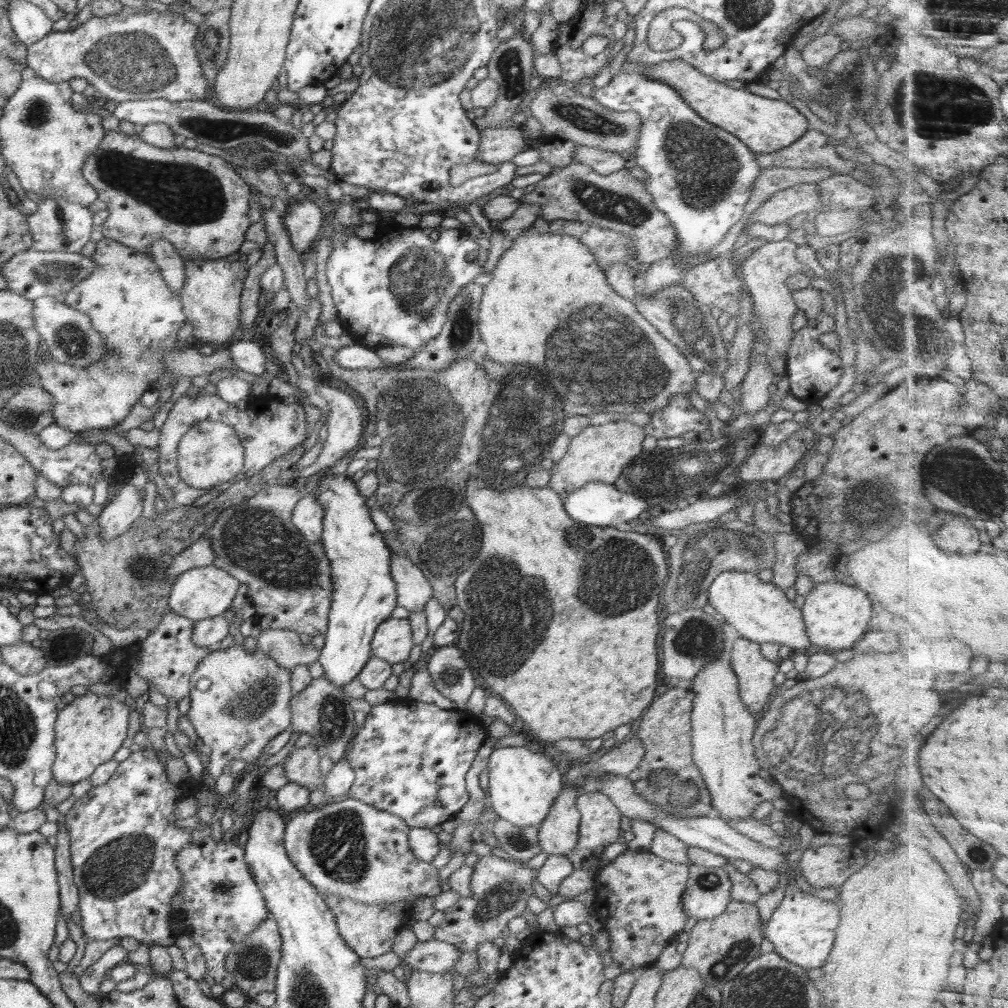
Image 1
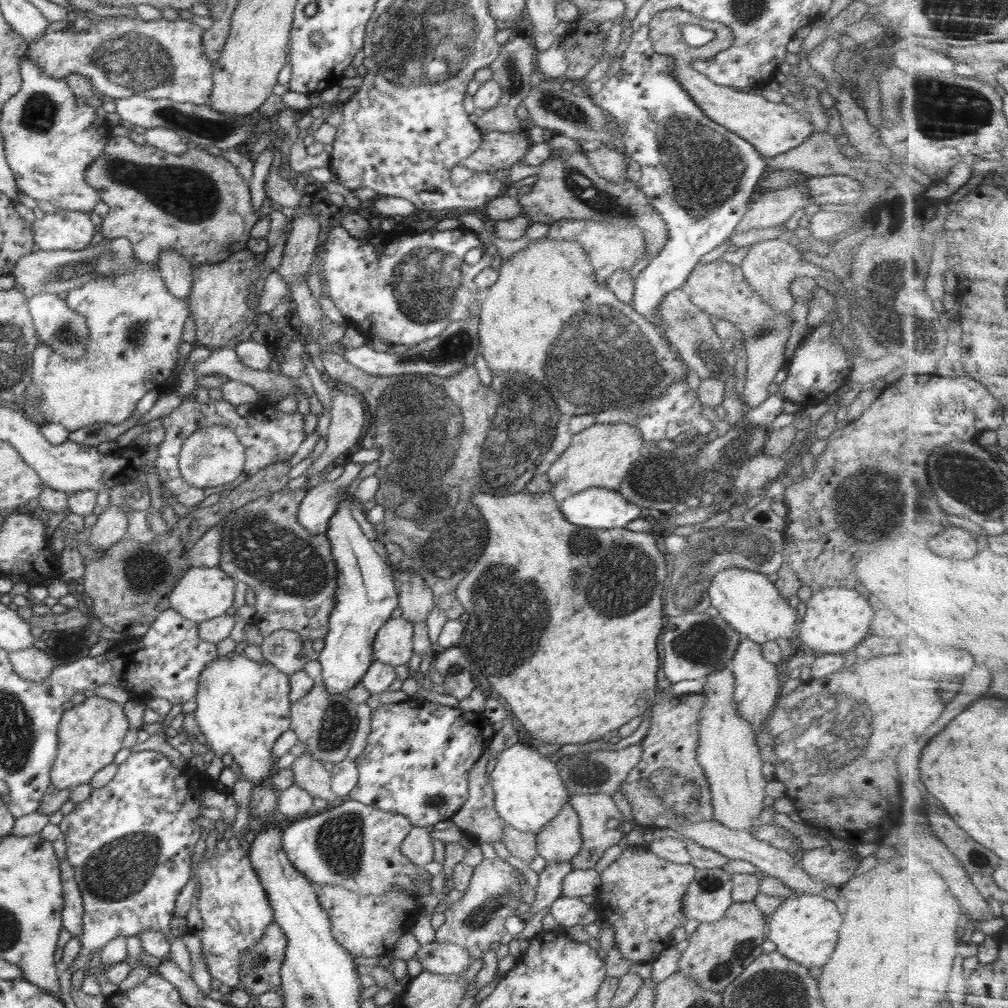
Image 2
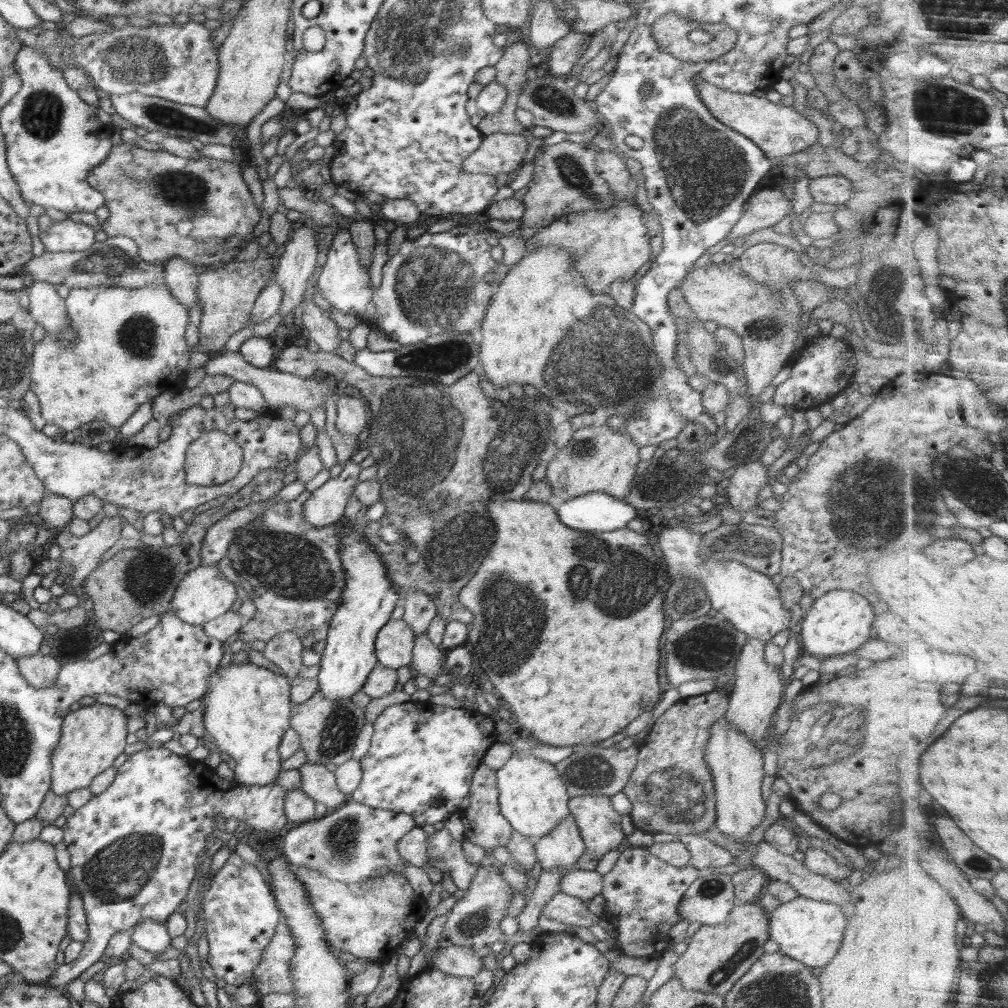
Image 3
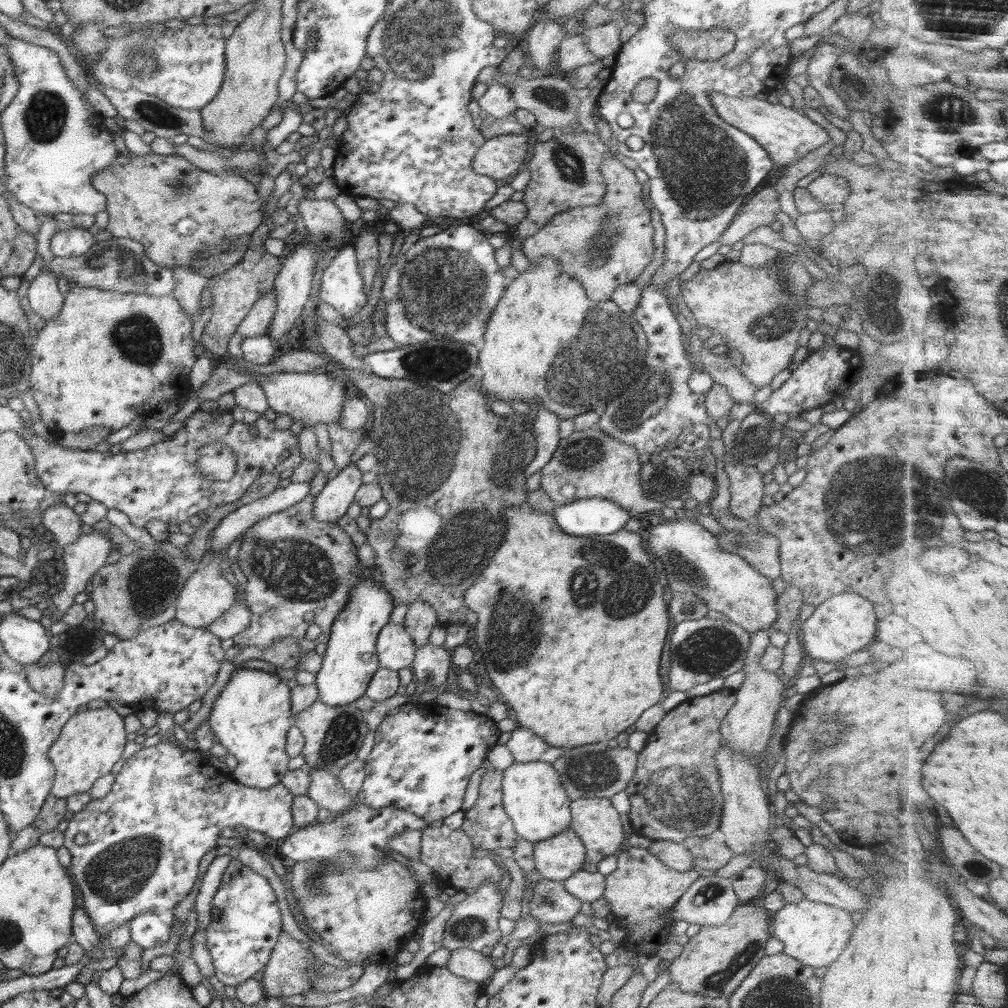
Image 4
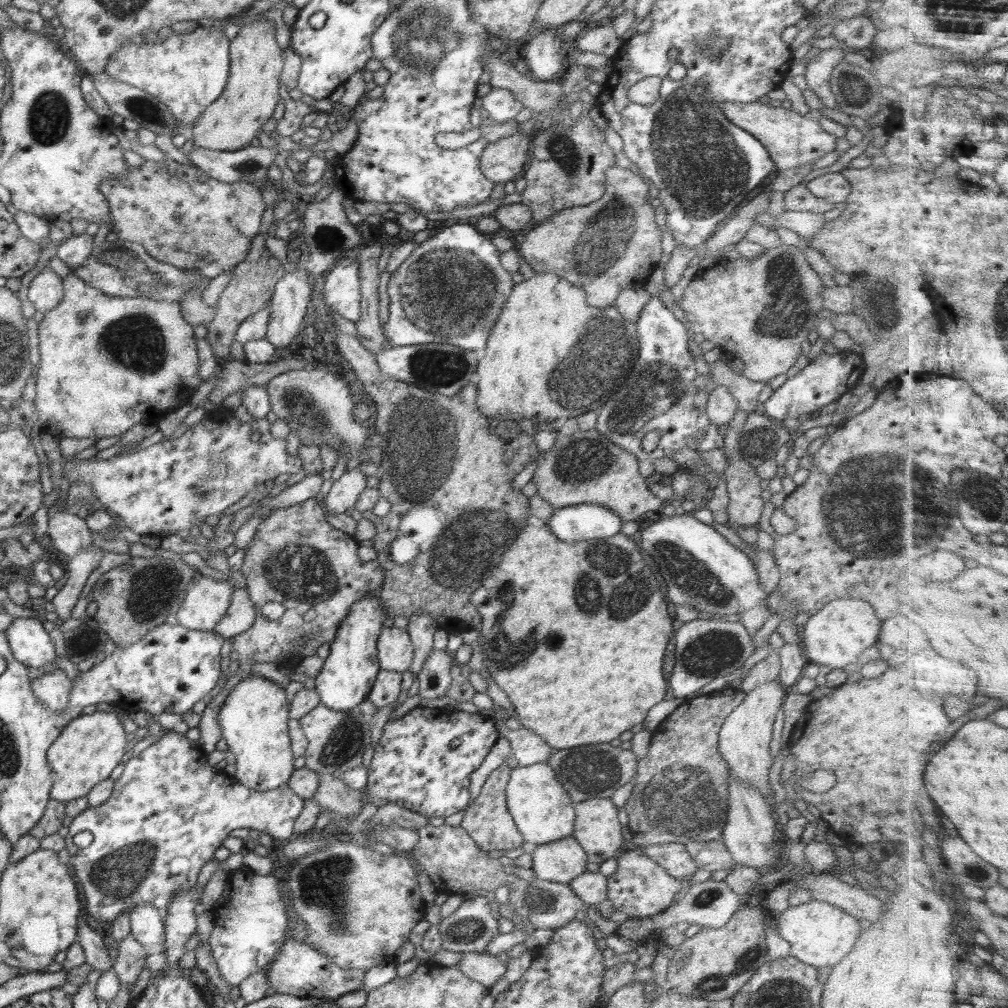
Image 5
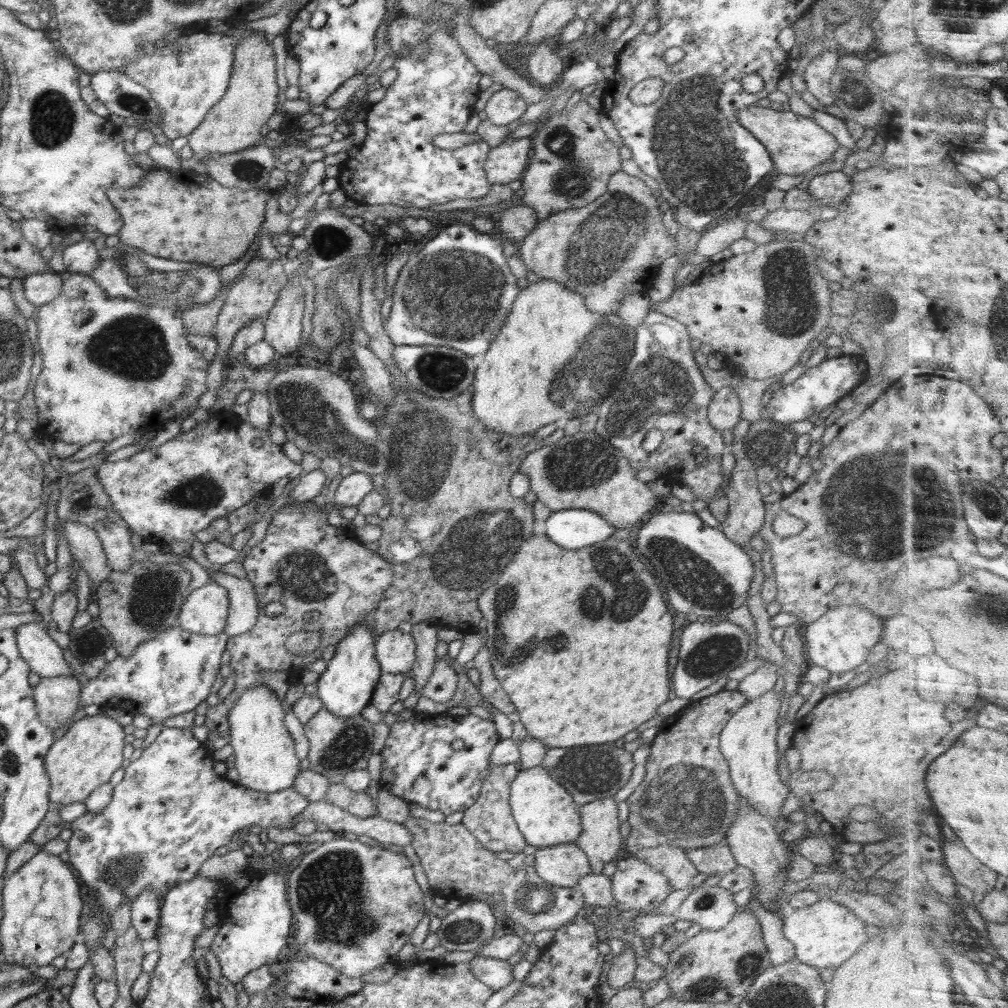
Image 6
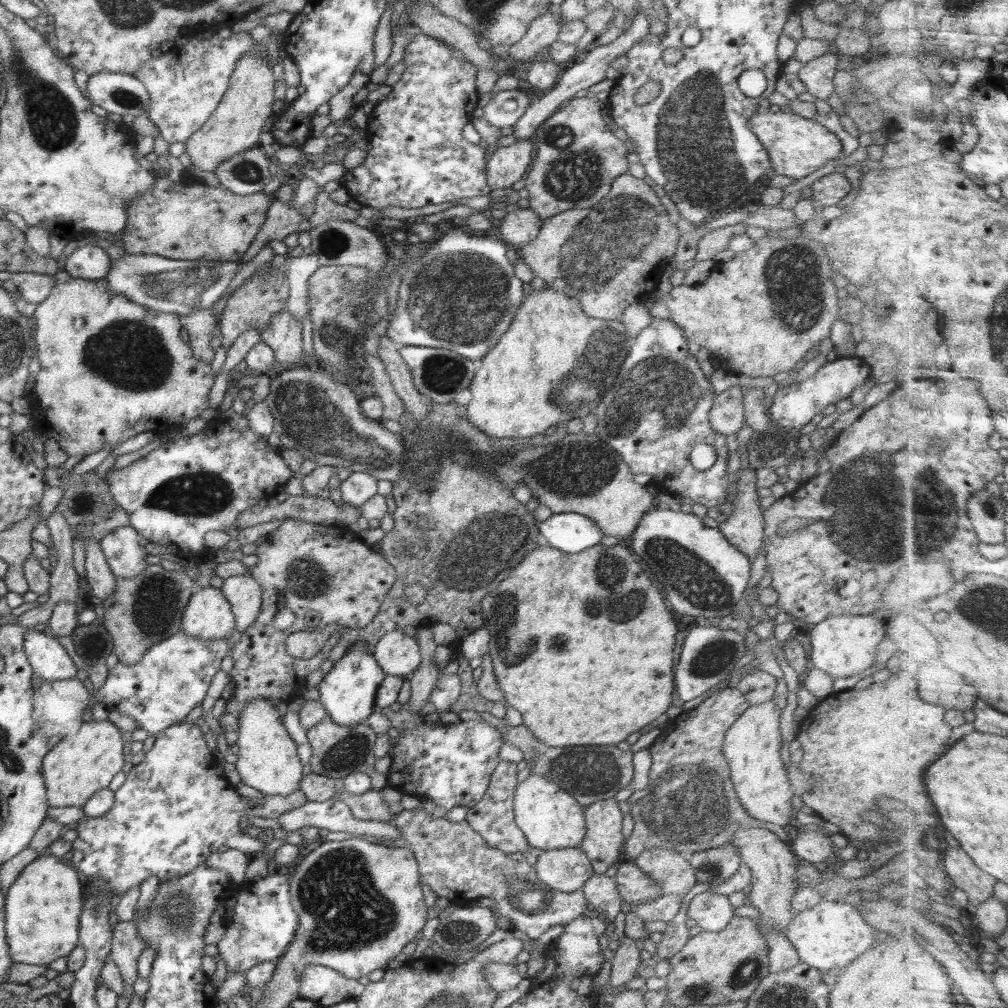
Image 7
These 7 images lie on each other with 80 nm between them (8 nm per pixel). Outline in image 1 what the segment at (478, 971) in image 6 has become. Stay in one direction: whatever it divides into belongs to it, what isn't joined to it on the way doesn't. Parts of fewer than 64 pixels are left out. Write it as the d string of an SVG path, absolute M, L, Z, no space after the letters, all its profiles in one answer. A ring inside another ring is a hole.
M436 939L428 940L428 942L418 941L406 953L403 964L405 967L414 968L416 971L453 972L453 966L461 953L462 951L456 946Z

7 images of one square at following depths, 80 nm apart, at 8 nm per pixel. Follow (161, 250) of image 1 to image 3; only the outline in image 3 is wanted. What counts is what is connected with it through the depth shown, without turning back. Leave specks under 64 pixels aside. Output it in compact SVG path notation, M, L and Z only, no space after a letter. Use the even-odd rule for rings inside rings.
M180 257L168 259L163 265L164 281L168 291L190 309L198 303L199 275L194 265Z

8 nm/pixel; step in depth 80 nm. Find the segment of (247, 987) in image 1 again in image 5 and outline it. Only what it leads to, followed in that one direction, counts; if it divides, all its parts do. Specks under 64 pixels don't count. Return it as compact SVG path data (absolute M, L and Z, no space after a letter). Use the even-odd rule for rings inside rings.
M288 937L284 941L272 964L270 970L266 971L271 986L270 992L291 994L304 999L314 996L314 998L335 1001L347 992L362 988L365 977L364 969L340 968L322 956L314 947L298 942L293 937Z

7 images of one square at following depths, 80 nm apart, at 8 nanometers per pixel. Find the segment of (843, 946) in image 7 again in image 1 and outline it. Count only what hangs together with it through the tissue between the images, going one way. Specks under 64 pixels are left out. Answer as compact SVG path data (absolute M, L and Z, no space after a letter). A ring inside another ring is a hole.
M790 879L786 888L786 896L780 905L773 911L772 916L765 923L763 934L772 944L775 951L798 964L807 971L811 968L820 968L826 964L826 958L834 944L835 930L838 928L838 904L826 898L818 898L813 892L801 892L796 882Z

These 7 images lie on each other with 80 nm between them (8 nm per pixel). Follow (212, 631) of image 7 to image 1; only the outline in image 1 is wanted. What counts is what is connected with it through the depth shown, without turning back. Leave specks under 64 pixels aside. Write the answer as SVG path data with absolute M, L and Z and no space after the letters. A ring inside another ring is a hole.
M216 566L193 567L175 578L169 592L169 605L172 611L193 621L212 618L225 613L231 607L238 586L238 579Z

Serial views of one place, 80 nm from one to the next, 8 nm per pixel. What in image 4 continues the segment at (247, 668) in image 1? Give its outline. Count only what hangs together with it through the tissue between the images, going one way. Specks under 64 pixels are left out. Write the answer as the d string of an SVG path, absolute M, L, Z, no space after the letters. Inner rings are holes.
M242 668L232 671L228 683L213 702L209 725L213 728L216 740L221 742L238 761L238 766L231 774L233 781L262 790L282 782L284 774L289 772L288 763L291 759L285 750L286 733L292 725L290 706L291 690L286 681L277 675L258 669Z

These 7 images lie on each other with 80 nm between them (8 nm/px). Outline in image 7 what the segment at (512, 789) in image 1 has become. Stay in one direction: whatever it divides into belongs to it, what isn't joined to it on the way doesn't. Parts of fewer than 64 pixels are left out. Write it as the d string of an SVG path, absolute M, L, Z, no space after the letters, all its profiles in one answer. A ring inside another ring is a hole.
M530 773L526 780L522 780L514 790L514 817L516 825L526 836L526 841L534 848L544 851L561 848L579 848L586 836L586 820L583 807L562 790L536 774Z

